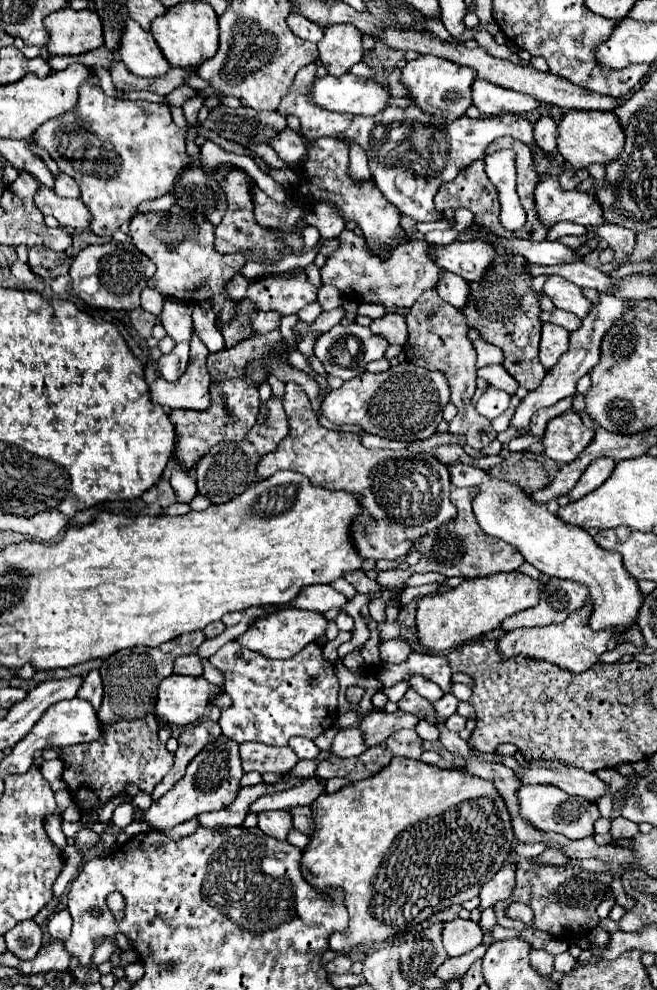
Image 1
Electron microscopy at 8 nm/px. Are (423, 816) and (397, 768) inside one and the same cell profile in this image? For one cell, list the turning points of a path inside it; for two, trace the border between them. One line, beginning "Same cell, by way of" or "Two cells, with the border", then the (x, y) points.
Same cell, by way of (412, 795)

